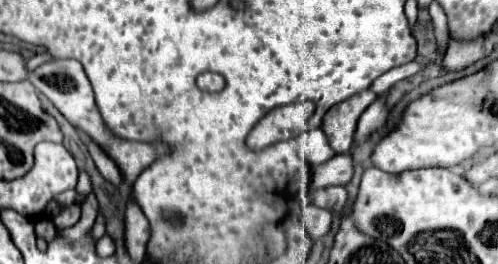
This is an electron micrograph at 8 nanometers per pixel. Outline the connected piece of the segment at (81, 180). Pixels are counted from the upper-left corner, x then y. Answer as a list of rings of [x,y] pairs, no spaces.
[[[80,171],[80,177],[78,177],[78,185],[76,185],[76,191],[80,193],[78,197],[78,203],[92,191],[92,183],[90,183],[90,175],[86,171]]]

